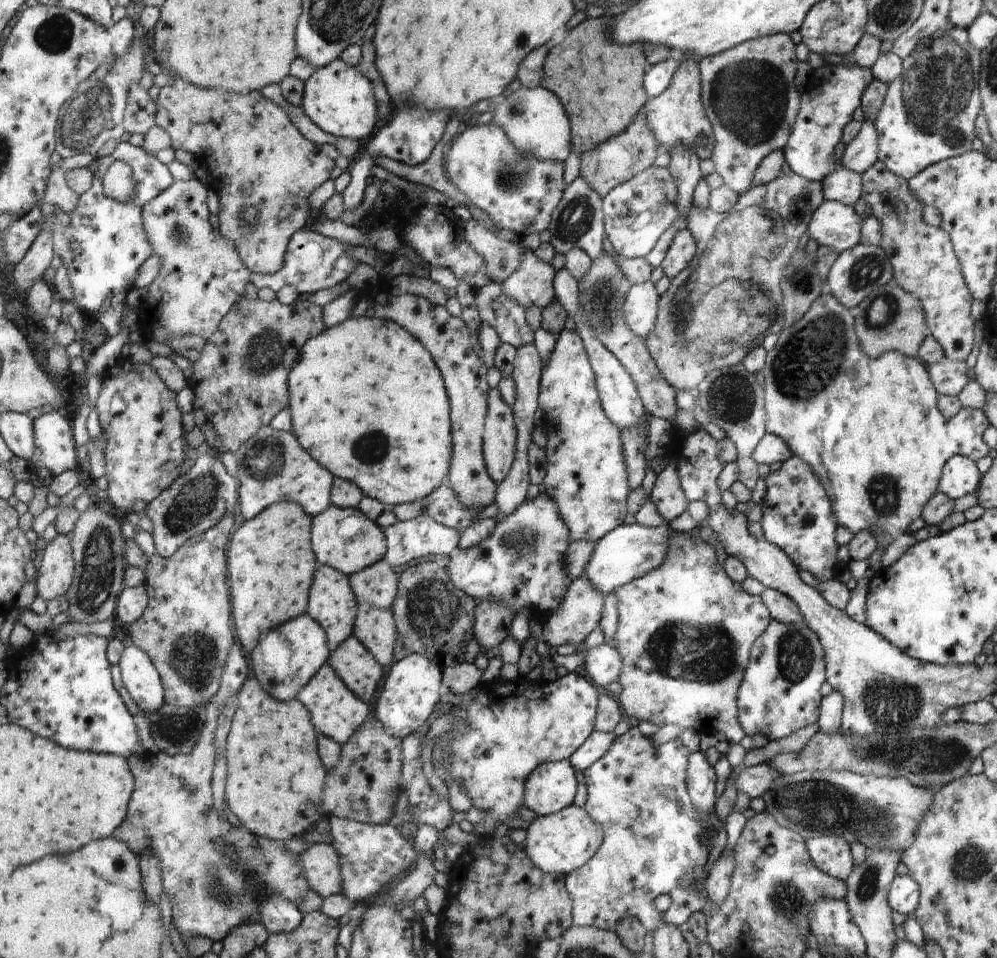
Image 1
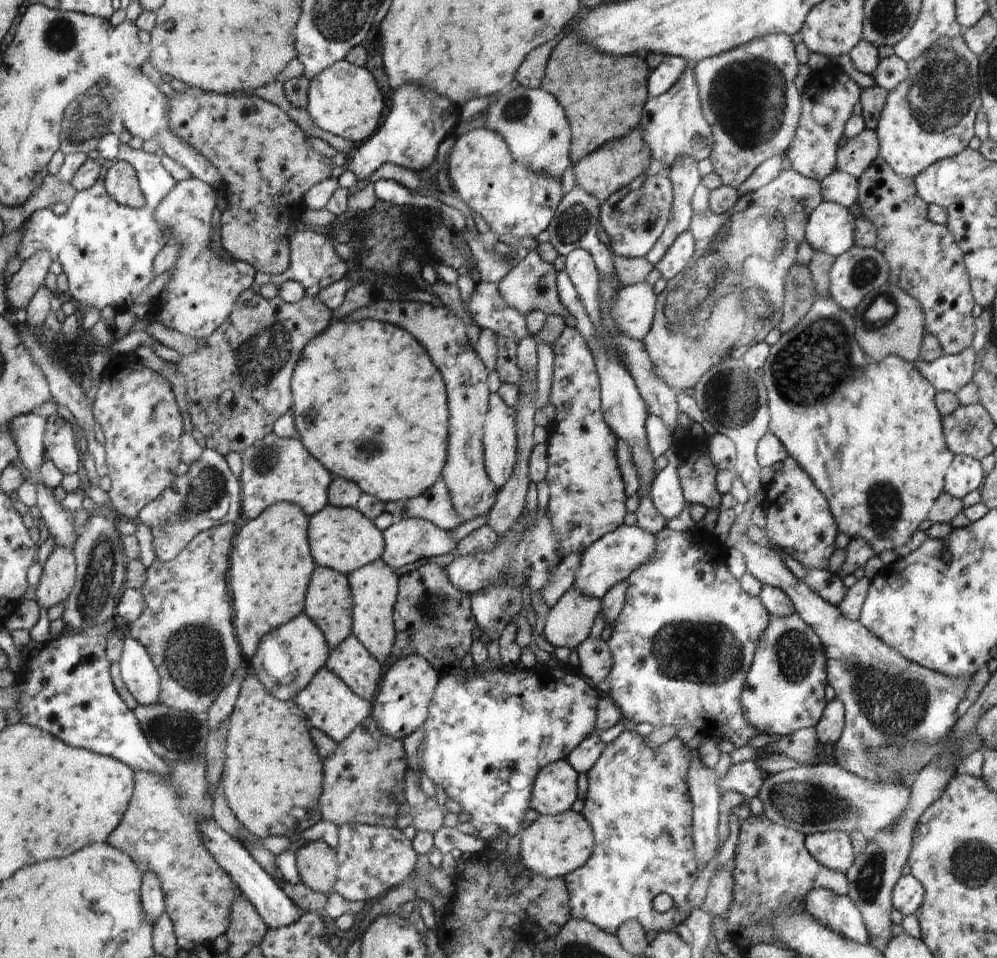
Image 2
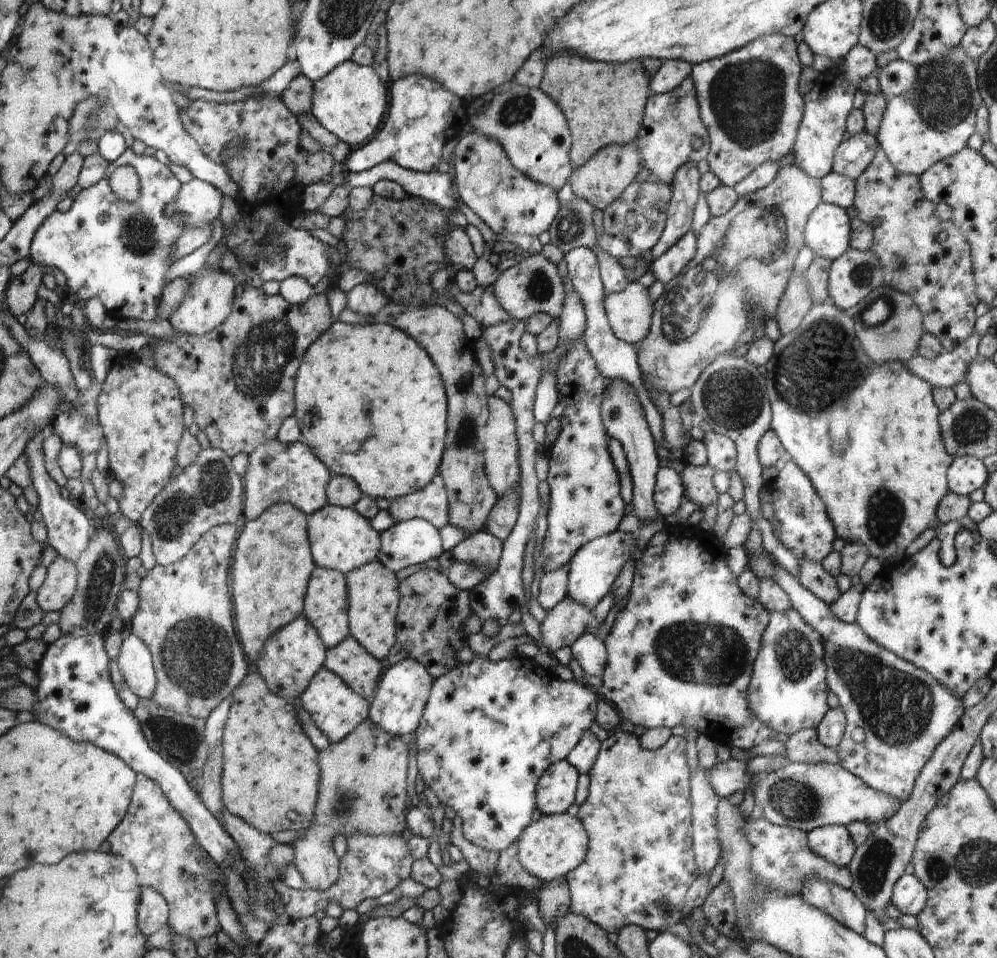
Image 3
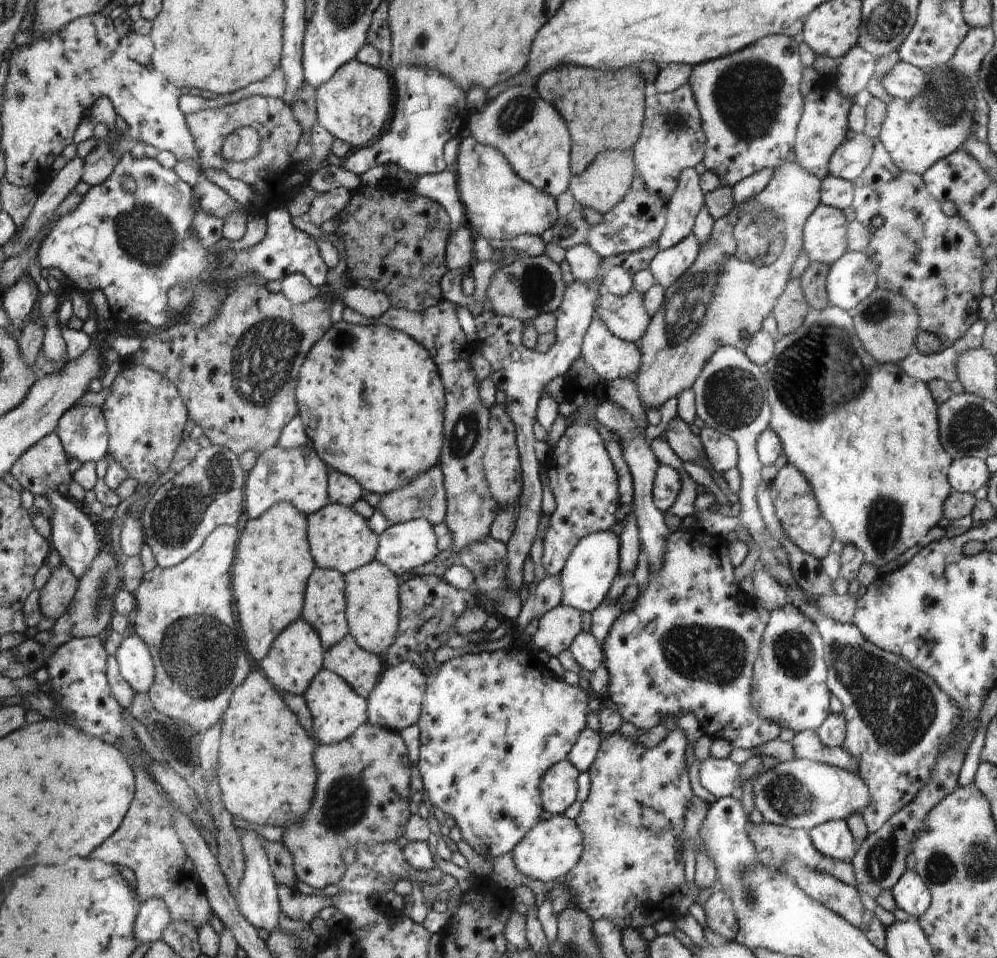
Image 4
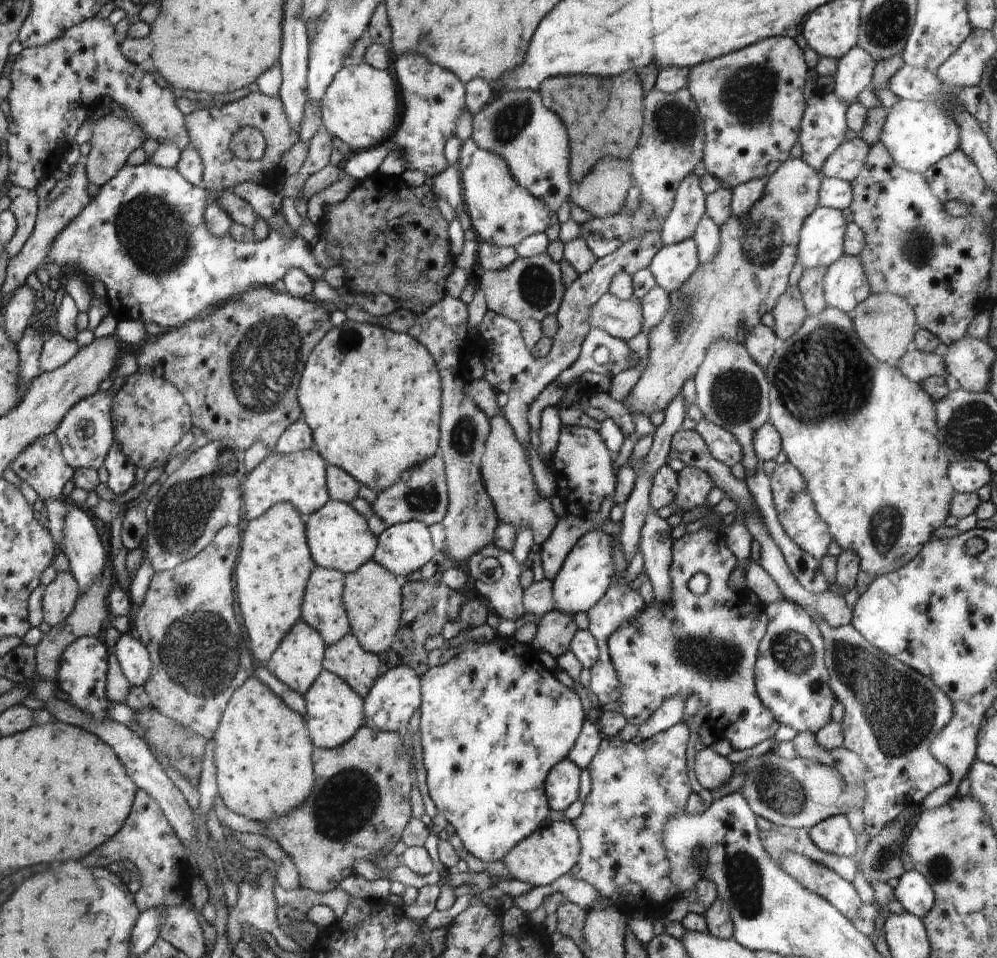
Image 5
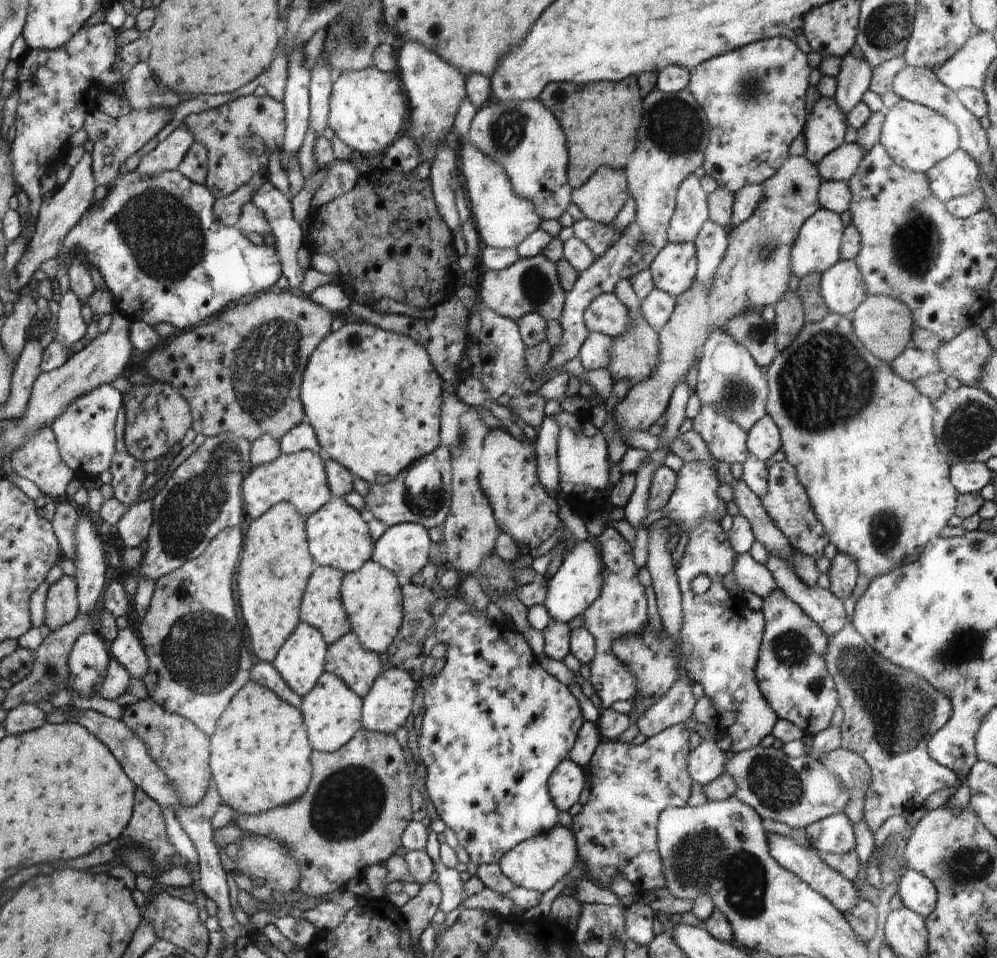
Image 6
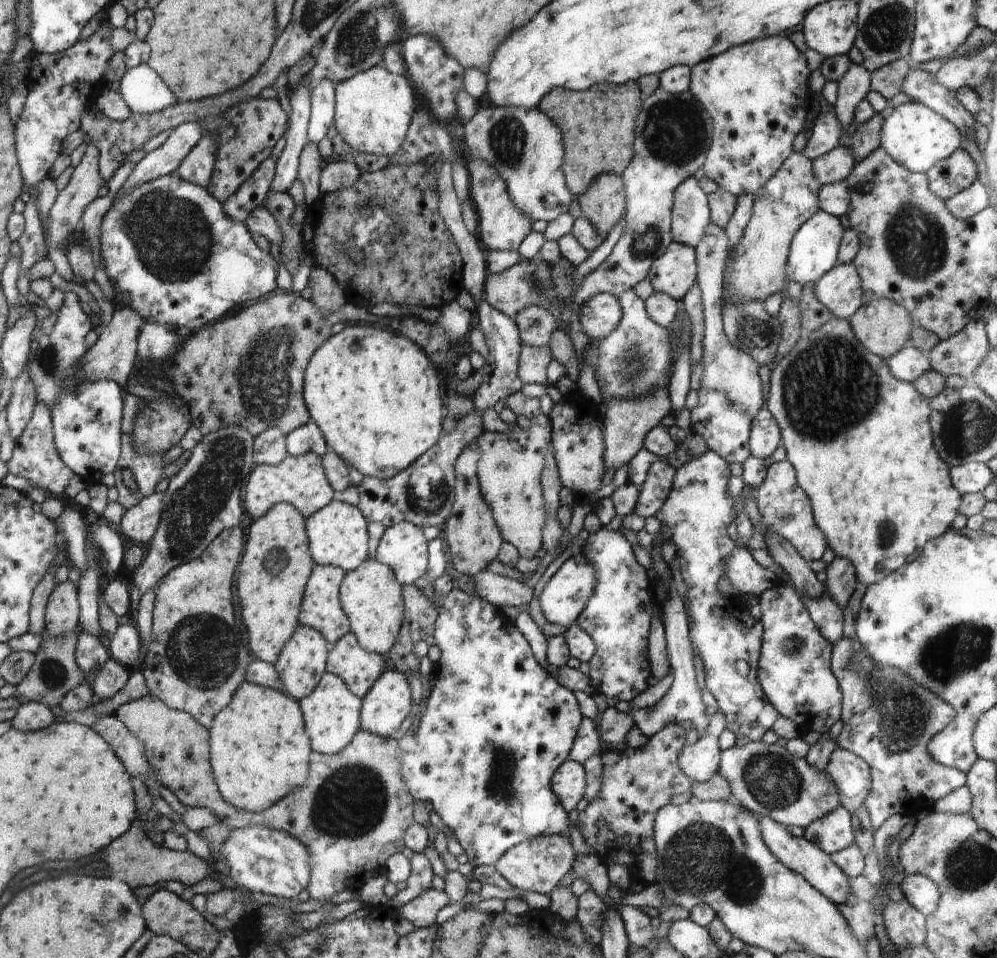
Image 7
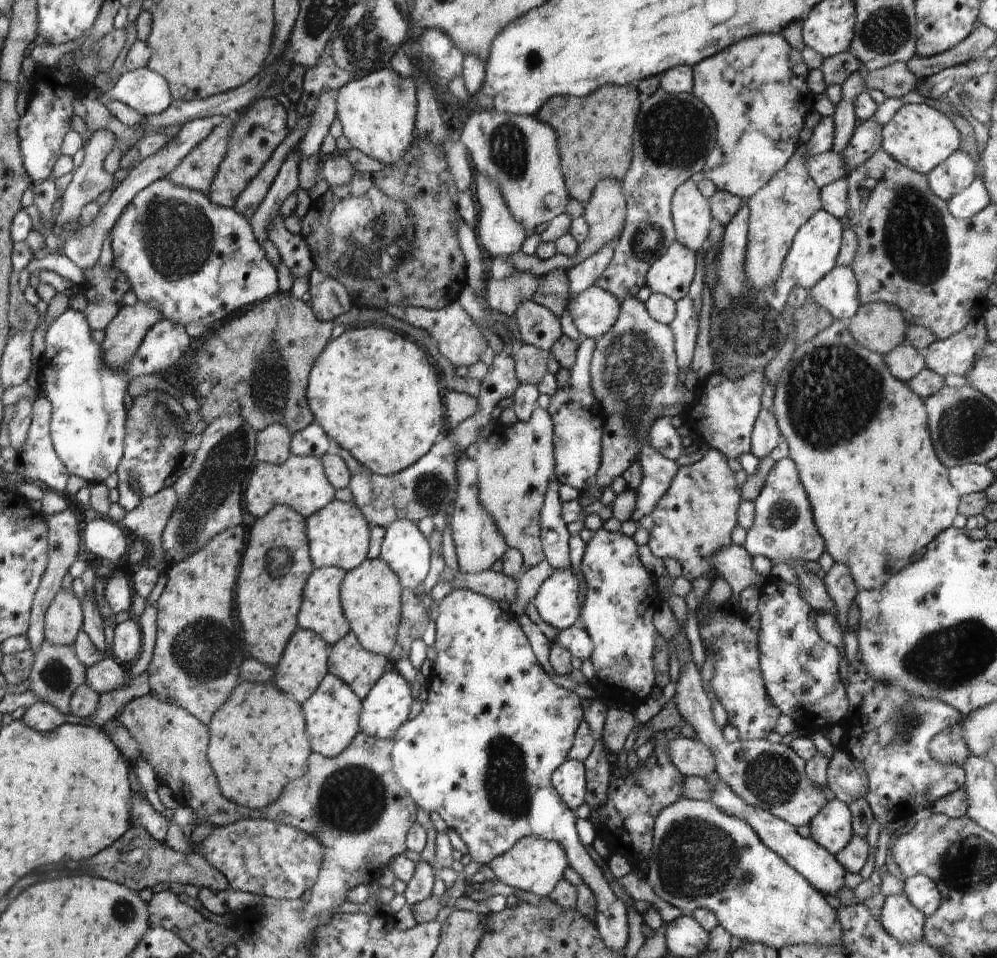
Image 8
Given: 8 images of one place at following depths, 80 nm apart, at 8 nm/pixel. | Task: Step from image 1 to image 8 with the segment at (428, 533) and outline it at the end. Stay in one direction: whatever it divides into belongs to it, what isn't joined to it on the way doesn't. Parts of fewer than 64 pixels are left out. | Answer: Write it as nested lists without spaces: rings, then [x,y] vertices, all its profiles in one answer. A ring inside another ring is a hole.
[[[398,518],[385,529],[379,559],[391,565],[404,588],[416,590],[430,568],[430,547],[414,521]]]

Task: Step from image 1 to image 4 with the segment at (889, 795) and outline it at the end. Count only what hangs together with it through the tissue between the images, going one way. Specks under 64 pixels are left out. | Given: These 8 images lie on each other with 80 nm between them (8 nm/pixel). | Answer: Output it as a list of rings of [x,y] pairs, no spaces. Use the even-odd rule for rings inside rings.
[[[793,758],[769,770],[761,767],[753,779],[754,804],[763,820],[793,829],[804,829],[807,833],[828,821],[846,821],[852,815],[863,816],[873,803],[871,791],[863,777],[826,763]]]

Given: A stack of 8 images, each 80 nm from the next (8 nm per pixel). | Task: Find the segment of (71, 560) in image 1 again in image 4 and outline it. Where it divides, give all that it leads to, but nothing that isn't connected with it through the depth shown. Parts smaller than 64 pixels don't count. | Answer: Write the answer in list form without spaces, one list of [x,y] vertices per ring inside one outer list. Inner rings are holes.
[[[66,562],[62,563],[41,590],[41,605],[46,617],[59,619],[64,616],[77,597],[80,579]]]

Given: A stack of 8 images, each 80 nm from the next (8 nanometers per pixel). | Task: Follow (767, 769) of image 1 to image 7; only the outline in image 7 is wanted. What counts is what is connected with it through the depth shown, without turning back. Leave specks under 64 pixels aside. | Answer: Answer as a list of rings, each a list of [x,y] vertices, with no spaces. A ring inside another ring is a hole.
[[[717,711],[713,723],[709,724],[704,735],[695,744],[685,745],[679,756],[679,764],[692,780],[705,783],[718,773],[721,762],[721,750],[717,737],[727,728],[726,717]]]

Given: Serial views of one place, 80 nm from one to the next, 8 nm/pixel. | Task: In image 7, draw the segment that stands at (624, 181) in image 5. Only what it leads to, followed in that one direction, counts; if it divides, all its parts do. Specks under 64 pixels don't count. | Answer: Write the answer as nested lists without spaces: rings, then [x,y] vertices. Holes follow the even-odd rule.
[[[604,173],[584,191],[577,200],[582,216],[605,236],[624,218],[627,208],[623,177],[616,173]]]

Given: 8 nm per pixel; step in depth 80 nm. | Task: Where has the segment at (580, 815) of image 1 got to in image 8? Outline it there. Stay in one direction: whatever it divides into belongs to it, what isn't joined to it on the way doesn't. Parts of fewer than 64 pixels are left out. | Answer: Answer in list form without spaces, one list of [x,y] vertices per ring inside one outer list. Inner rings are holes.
[[[524,837],[503,855],[492,859],[488,865],[501,883],[548,897],[562,882],[564,870],[570,865],[570,862],[567,860],[567,853],[564,852],[563,845],[559,842],[536,837]]]

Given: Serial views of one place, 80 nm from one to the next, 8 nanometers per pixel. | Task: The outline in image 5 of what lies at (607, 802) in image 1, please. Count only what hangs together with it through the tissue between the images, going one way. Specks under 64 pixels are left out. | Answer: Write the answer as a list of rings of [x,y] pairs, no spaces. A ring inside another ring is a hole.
[[[680,722],[668,731],[641,741],[640,744],[620,740],[618,734],[613,737],[604,736],[600,741],[598,750],[587,768],[591,774],[591,792],[583,801],[582,813],[572,821],[579,832],[582,852],[579,862],[569,875],[590,884],[598,892],[601,901],[591,904],[587,910],[617,906],[628,912],[646,912],[655,917],[663,912],[668,913],[670,906],[682,898],[681,892],[671,879],[664,828],[673,817],[685,813],[686,800],[692,792],[686,774],[688,740],[688,726]]]

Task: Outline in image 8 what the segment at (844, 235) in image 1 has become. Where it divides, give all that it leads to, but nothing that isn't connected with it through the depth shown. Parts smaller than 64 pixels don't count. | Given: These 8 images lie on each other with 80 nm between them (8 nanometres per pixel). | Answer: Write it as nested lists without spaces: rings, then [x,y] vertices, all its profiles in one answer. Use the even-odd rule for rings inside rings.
[[[818,210],[808,222],[798,229],[792,246],[790,246],[790,252],[784,259],[779,279],[765,290],[764,296],[768,300],[768,304],[780,313],[787,306],[786,299],[794,286],[803,286],[806,290],[814,287],[820,279],[823,279],[836,267],[836,256],[838,256],[840,244],[842,244],[842,226],[838,224],[838,220],[832,216],[832,213]]]

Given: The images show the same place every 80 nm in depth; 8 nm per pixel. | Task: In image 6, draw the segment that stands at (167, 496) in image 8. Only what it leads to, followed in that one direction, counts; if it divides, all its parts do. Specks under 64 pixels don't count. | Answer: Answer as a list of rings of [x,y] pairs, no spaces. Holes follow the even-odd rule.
[[[148,499],[134,504],[116,524],[116,534],[125,547],[138,547],[149,535],[152,524],[153,502]]]

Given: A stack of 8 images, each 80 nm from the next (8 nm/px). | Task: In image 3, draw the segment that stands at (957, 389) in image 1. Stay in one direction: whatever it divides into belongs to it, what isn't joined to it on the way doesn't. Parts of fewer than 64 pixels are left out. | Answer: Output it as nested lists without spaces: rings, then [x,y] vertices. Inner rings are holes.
[[[974,335],[966,339],[954,351],[944,351],[933,359],[925,359],[915,354],[906,362],[908,368],[919,377],[927,380],[934,388],[953,388],[965,380],[972,363],[978,358],[981,339]]]

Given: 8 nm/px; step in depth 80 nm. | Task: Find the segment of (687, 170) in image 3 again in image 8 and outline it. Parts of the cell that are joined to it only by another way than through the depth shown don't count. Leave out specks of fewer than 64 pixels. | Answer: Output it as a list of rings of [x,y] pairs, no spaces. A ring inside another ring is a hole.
[[[687,180],[673,192],[671,215],[675,240],[698,253],[708,238],[712,214],[708,208],[708,200],[696,182]]]

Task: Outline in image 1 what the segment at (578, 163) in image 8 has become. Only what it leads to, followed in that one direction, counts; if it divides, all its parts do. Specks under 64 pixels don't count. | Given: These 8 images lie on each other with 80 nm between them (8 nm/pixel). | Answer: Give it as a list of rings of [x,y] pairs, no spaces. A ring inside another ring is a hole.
[[[600,16],[584,19],[546,57],[542,86],[568,104],[568,112],[572,112],[572,148],[579,155],[626,131],[634,122],[634,114],[643,110],[649,99],[642,88],[646,70],[642,44],[618,44],[612,38],[614,22],[616,18],[606,22]]]

